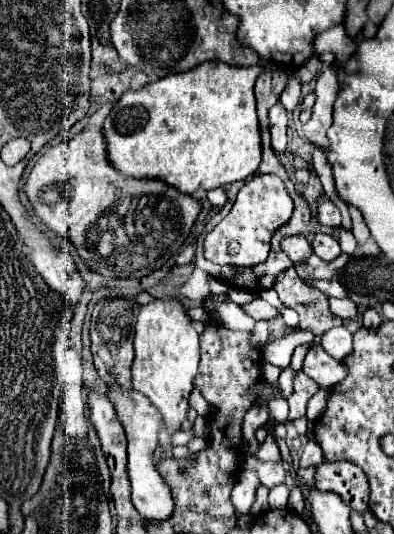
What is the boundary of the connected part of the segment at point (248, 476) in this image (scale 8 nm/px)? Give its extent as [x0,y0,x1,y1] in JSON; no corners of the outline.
[231,469,259,515]

